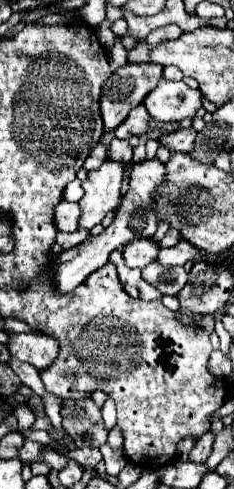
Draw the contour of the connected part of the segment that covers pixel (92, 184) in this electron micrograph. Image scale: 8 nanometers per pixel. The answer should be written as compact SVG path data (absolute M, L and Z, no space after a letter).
M106 160L98 170L88 172L88 178L82 182L84 188L84 196L80 200L80 208L82 208L82 216L78 226L80 228L88 228L92 230L96 224L100 224L104 220L104 216L114 210L120 204L120 188L122 188L122 180L124 180L124 164L114 162L114 160Z

